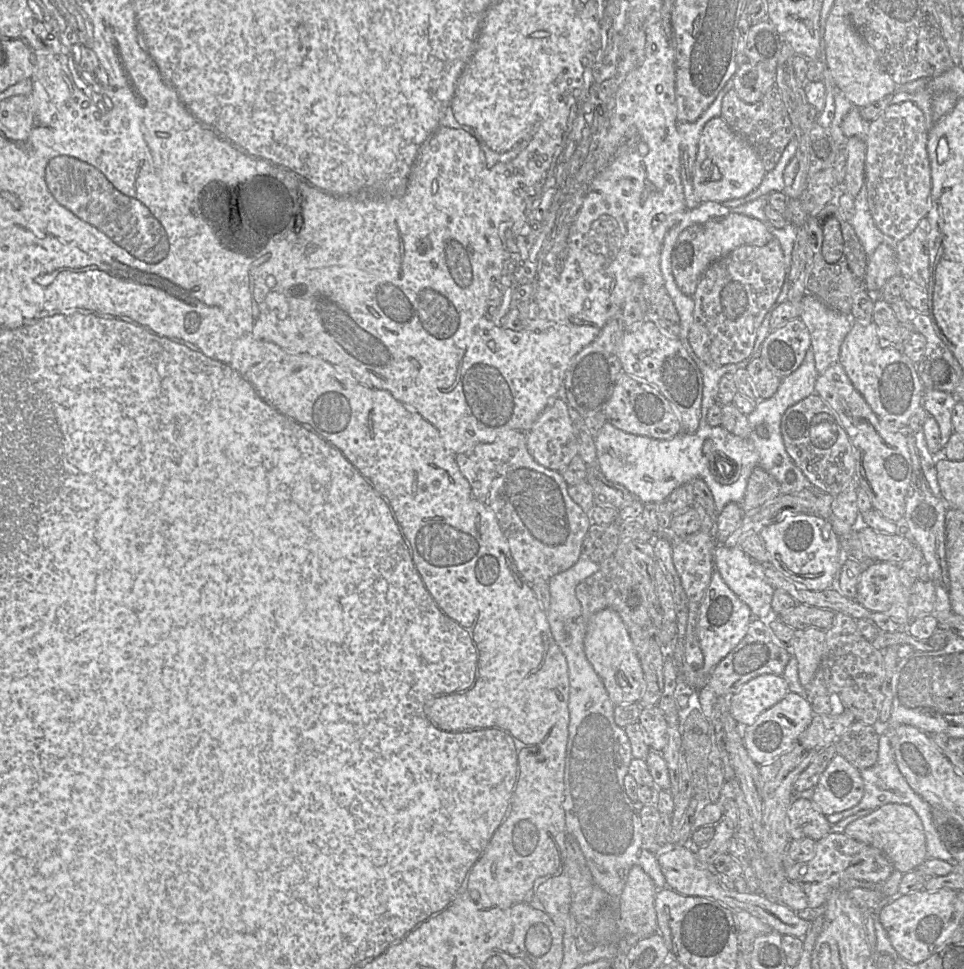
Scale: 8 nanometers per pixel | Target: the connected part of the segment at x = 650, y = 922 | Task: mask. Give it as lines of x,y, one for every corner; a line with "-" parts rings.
638,865
630,868
618,897
620,924
625,934
644,939
658,932
655,896
658,887

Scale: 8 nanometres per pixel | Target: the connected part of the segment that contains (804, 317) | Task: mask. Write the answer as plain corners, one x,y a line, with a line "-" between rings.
807,293
801,300
801,320
811,336
810,349
815,355
819,374
839,361
840,349
853,320
851,316
835,311
814,295

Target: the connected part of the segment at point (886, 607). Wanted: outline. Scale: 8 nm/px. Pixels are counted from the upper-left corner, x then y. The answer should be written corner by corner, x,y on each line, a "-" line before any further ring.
871,562
859,578
855,601
905,626
909,622
910,589
902,584
899,570
899,564

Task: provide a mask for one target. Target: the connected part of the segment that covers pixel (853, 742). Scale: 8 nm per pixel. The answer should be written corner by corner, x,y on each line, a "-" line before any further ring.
854,722
834,743
841,756
859,770
873,766
878,759
880,734
873,725

